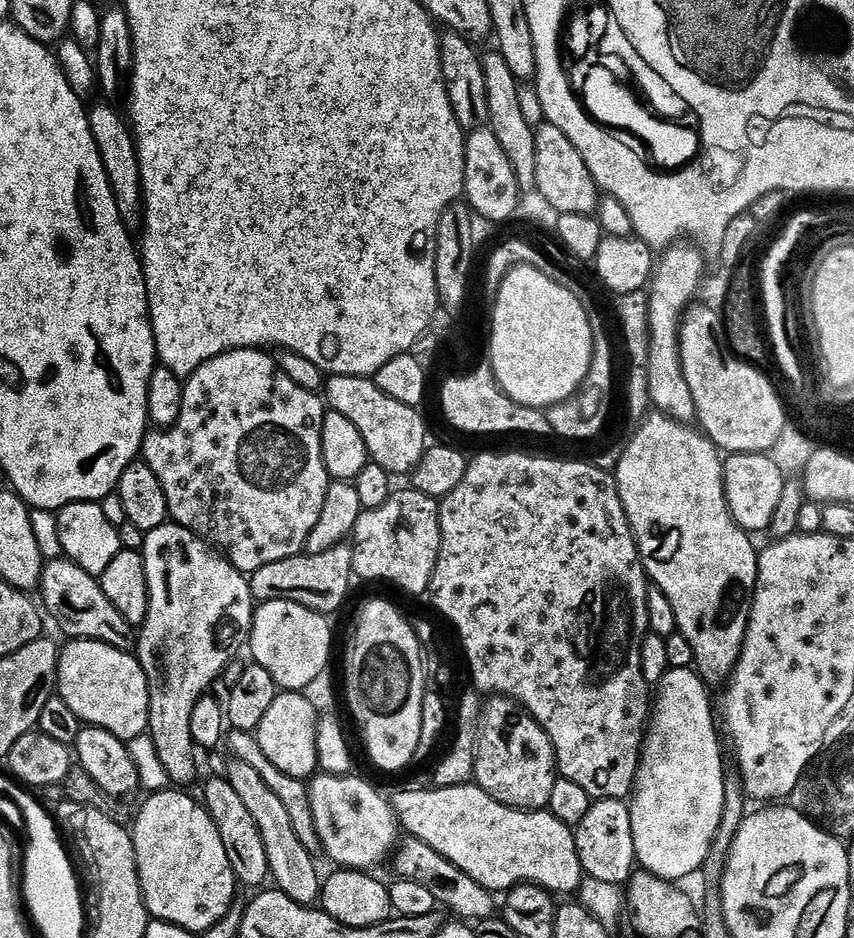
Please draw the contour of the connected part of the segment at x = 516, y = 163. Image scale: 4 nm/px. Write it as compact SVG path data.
M492 50L489 56L483 57L484 73L486 74L486 102L488 103L488 128L495 135L498 144L506 153L514 168L515 178L521 189L528 190L534 188L537 184L537 166L535 165L535 145L536 133L535 129L526 122L523 117L522 110L525 108L525 101L520 101L521 85L514 78L514 74L510 74L510 66L506 66L506 58L502 58L499 51Z

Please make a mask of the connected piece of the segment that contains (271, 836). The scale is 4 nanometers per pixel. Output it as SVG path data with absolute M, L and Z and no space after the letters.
M232 758L229 759L228 772L226 778L230 786L234 786L234 791L242 797L242 803L246 810L254 817L254 822L258 822L258 830L262 834L262 846L266 846L266 858L268 859L268 871L271 879L276 879L275 887L279 891L285 892L294 902L315 905L320 898L320 889L322 887L322 875L316 869L316 860L313 853L298 838L294 830L294 822L290 822L290 814L286 814L286 806L282 806L278 794L262 782L262 774L254 770L246 762Z

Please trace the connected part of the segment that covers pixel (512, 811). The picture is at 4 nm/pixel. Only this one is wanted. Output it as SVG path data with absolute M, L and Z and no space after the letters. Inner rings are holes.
M475 782L449 788L427 787L412 788L409 792L400 792L396 797L391 797L390 803L396 811L399 827L403 831L405 828L408 831L405 833L411 839L426 842L430 850L438 850L442 858L454 862L458 870L470 874L474 882L478 882L489 892L504 894L509 888L525 882L539 884L553 894L572 892L579 886L582 869L576 849L575 831L562 823L551 810L511 808L486 794L486 790L482 790Z

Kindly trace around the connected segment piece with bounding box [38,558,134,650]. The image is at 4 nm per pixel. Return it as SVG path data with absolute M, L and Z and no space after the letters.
M61 558L49 560L44 565L40 579L39 595L44 595L43 607L47 615L56 619L56 624L72 640L101 640L115 648L131 649L134 644L134 628L114 610L114 602L106 598L97 577L86 574L82 566L73 560Z

